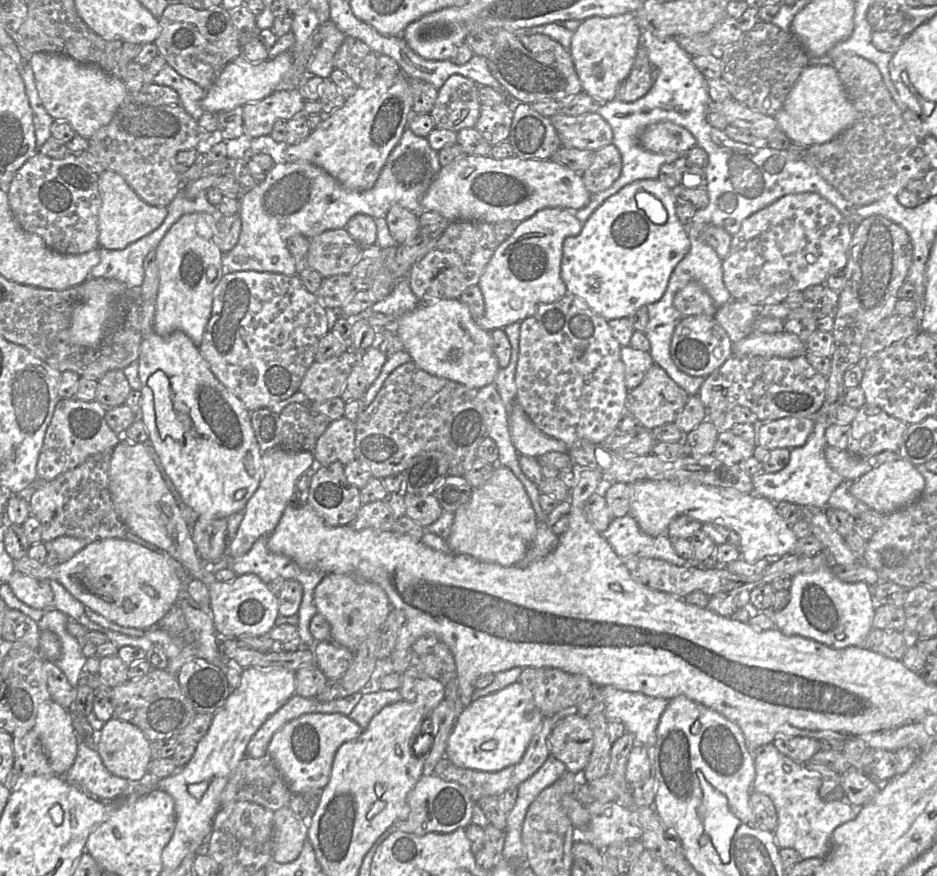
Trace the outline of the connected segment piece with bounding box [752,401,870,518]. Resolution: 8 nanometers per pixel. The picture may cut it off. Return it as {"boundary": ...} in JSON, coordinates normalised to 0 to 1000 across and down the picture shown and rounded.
{"boundary":[[[879,458],[876,467],[869,474],[869,491],[859,508],[843,513],[843,524],[840,532],[828,540],[813,538],[803,543],[805,564],[819,568],[825,574],[840,572],[854,578],[869,578],[874,581],[882,579],[896,581],[904,583],[912,591],[928,581],[926,576],[907,563],[907,556],[911,549],[901,548],[886,533],[880,522],[880,511],[883,510],[880,492],[887,483],[892,483],[890,482],[892,470],[896,462],[899,462],[899,458],[886,463]]]}

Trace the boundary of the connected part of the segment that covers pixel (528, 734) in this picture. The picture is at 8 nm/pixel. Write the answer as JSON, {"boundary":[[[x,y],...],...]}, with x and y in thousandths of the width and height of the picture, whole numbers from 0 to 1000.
{"boundary":[[[554,777],[505,799],[488,818],[475,864],[491,877],[530,881],[552,872],[580,824],[567,789]]]}

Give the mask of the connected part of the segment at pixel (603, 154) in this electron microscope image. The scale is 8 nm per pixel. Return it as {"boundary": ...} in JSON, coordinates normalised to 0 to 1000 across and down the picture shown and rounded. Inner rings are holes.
{"boundary":[[[651,164],[634,174],[630,189],[620,200],[625,216],[634,223],[650,215],[663,193],[663,176],[655,164]]]}

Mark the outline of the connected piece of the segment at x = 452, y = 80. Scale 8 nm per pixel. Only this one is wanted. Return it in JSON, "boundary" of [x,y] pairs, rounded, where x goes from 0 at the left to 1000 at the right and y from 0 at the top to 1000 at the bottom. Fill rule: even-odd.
{"boundary":[[[480,87],[467,102],[458,129],[464,146],[485,151],[506,146],[513,123],[510,102],[511,97],[498,88]]]}

